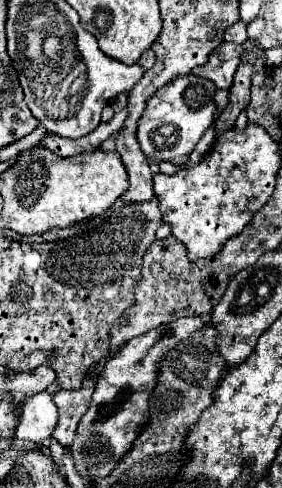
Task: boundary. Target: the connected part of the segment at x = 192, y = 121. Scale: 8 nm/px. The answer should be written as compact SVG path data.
M181 76L171 84L159 88L149 100L139 118L137 126L137 142L143 154L151 160L181 160L189 156L203 136L203 132L213 124L215 114L215 84L205 78Z

